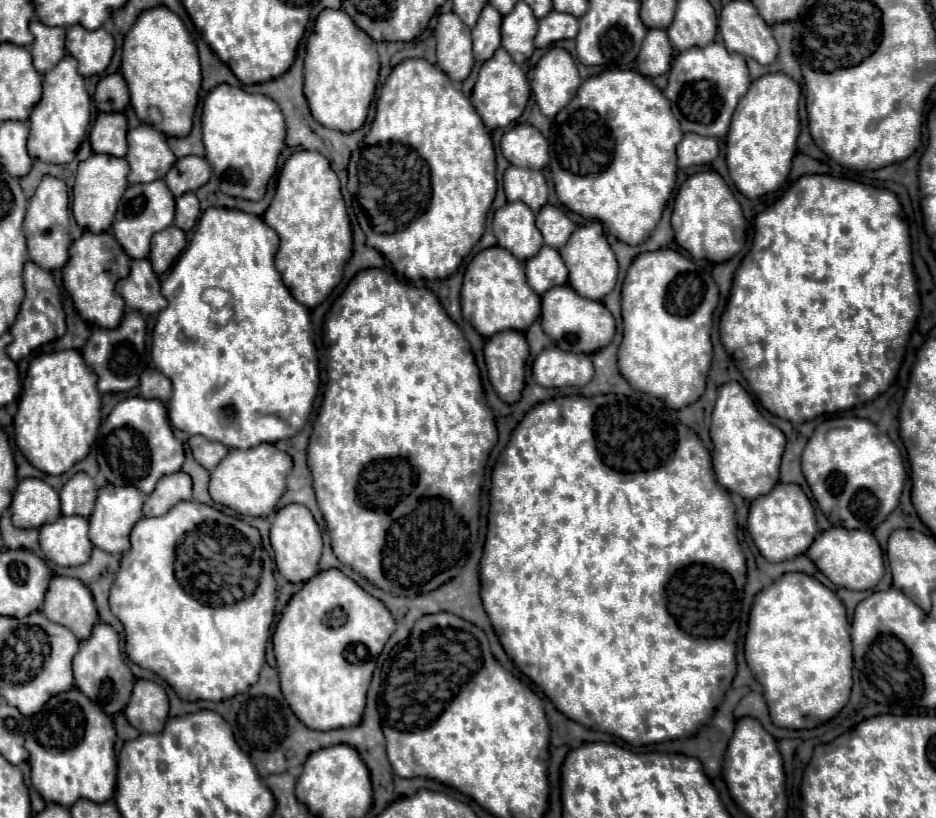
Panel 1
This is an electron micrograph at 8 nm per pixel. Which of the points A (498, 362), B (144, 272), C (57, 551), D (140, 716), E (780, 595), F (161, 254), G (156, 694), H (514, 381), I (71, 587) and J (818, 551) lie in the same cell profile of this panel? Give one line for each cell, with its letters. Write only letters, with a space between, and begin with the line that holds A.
A H
B
C
D G
E
F
I
J

